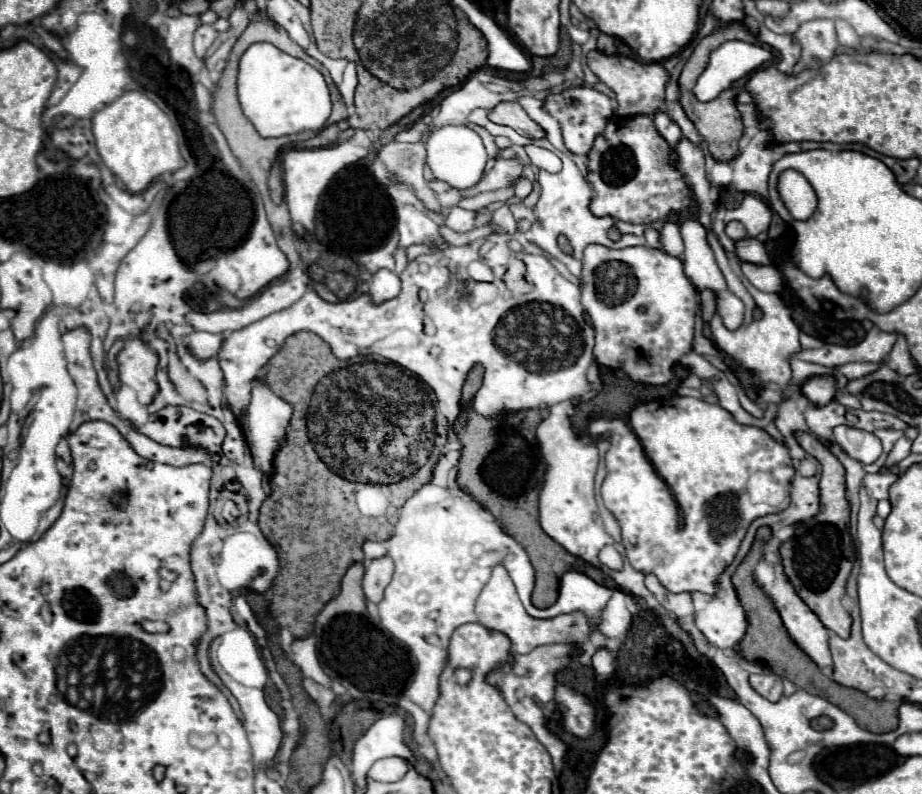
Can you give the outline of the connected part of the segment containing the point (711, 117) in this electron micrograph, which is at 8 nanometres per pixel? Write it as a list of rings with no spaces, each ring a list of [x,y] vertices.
[[[733,23],[733,25],[729,25],[729,27],[721,27],[721,29],[717,29],[715,33],[711,33],[709,37],[705,37],[705,39],[699,41],[699,45],[695,47],[691,59],[687,61],[687,65],[683,67],[683,73],[681,73],[681,77],[679,77],[681,105],[683,105],[685,113],[687,113],[687,117],[695,123],[699,135],[707,141],[711,155],[713,155],[715,159],[719,159],[719,161],[729,161],[729,159],[733,159],[733,157],[737,155],[737,149],[739,149],[737,143],[739,143],[739,139],[741,139],[741,135],[743,135],[741,113],[737,111],[735,95],[721,95],[721,97],[717,97],[717,99],[713,99],[713,101],[709,101],[709,103],[701,103],[701,101],[697,101],[697,97],[693,95],[693,83],[697,83],[697,77],[699,77],[701,71],[707,67],[711,51],[717,49],[721,43],[731,41],[731,39],[749,41],[749,43],[755,43],[755,41],[757,41],[755,35],[751,35],[749,29],[747,29],[745,25],[741,25],[741,23]]]

